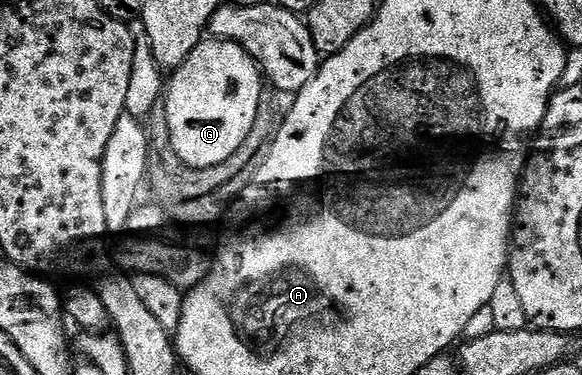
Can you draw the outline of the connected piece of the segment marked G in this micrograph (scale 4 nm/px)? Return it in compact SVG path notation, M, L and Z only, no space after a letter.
M202 40L170 78L163 94L167 124L183 164L210 168L233 156L255 122L263 91L263 75L253 57L237 42Z

